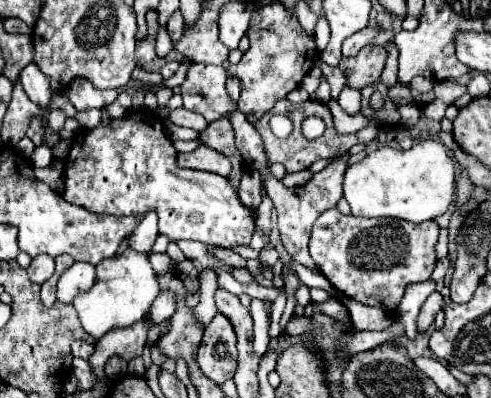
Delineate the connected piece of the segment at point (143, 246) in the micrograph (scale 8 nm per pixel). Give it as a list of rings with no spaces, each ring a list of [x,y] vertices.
[[[149,211],[149,213],[145,213],[139,227],[129,237],[129,247],[137,249],[141,253],[149,253],[155,239],[157,239],[157,235],[159,235],[159,231],[157,231],[157,213]]]

